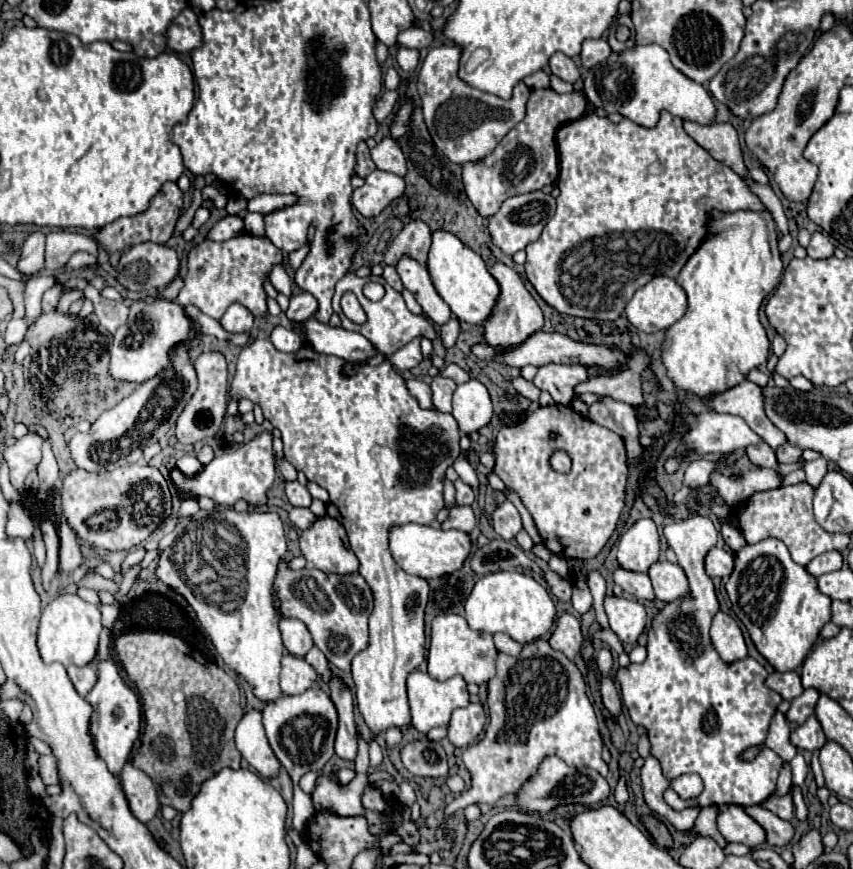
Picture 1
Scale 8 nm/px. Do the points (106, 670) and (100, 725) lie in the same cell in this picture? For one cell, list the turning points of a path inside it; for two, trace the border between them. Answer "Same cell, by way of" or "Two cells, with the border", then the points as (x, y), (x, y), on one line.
Same cell, by way of (111, 698)

